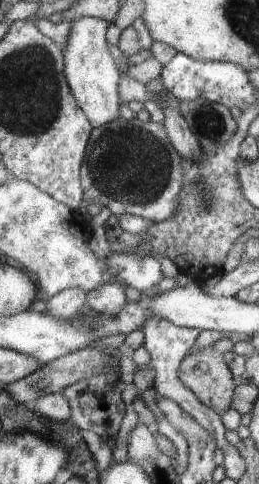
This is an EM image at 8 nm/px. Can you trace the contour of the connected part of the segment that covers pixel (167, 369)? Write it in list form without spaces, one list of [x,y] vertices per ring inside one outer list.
[[[150,314],[142,329],[145,334],[144,348],[150,354],[150,367],[157,373],[155,377],[154,390],[158,391],[162,396],[172,399],[179,404],[184,411],[191,417],[194,417],[209,434],[220,450],[228,449],[228,441],[226,441],[226,427],[222,423],[222,417],[214,409],[207,407],[198,397],[180,381],[179,372],[182,363],[188,357],[188,351],[194,347],[198,337],[202,334],[199,328],[184,328],[176,326],[170,321],[163,319],[162,316]]]

